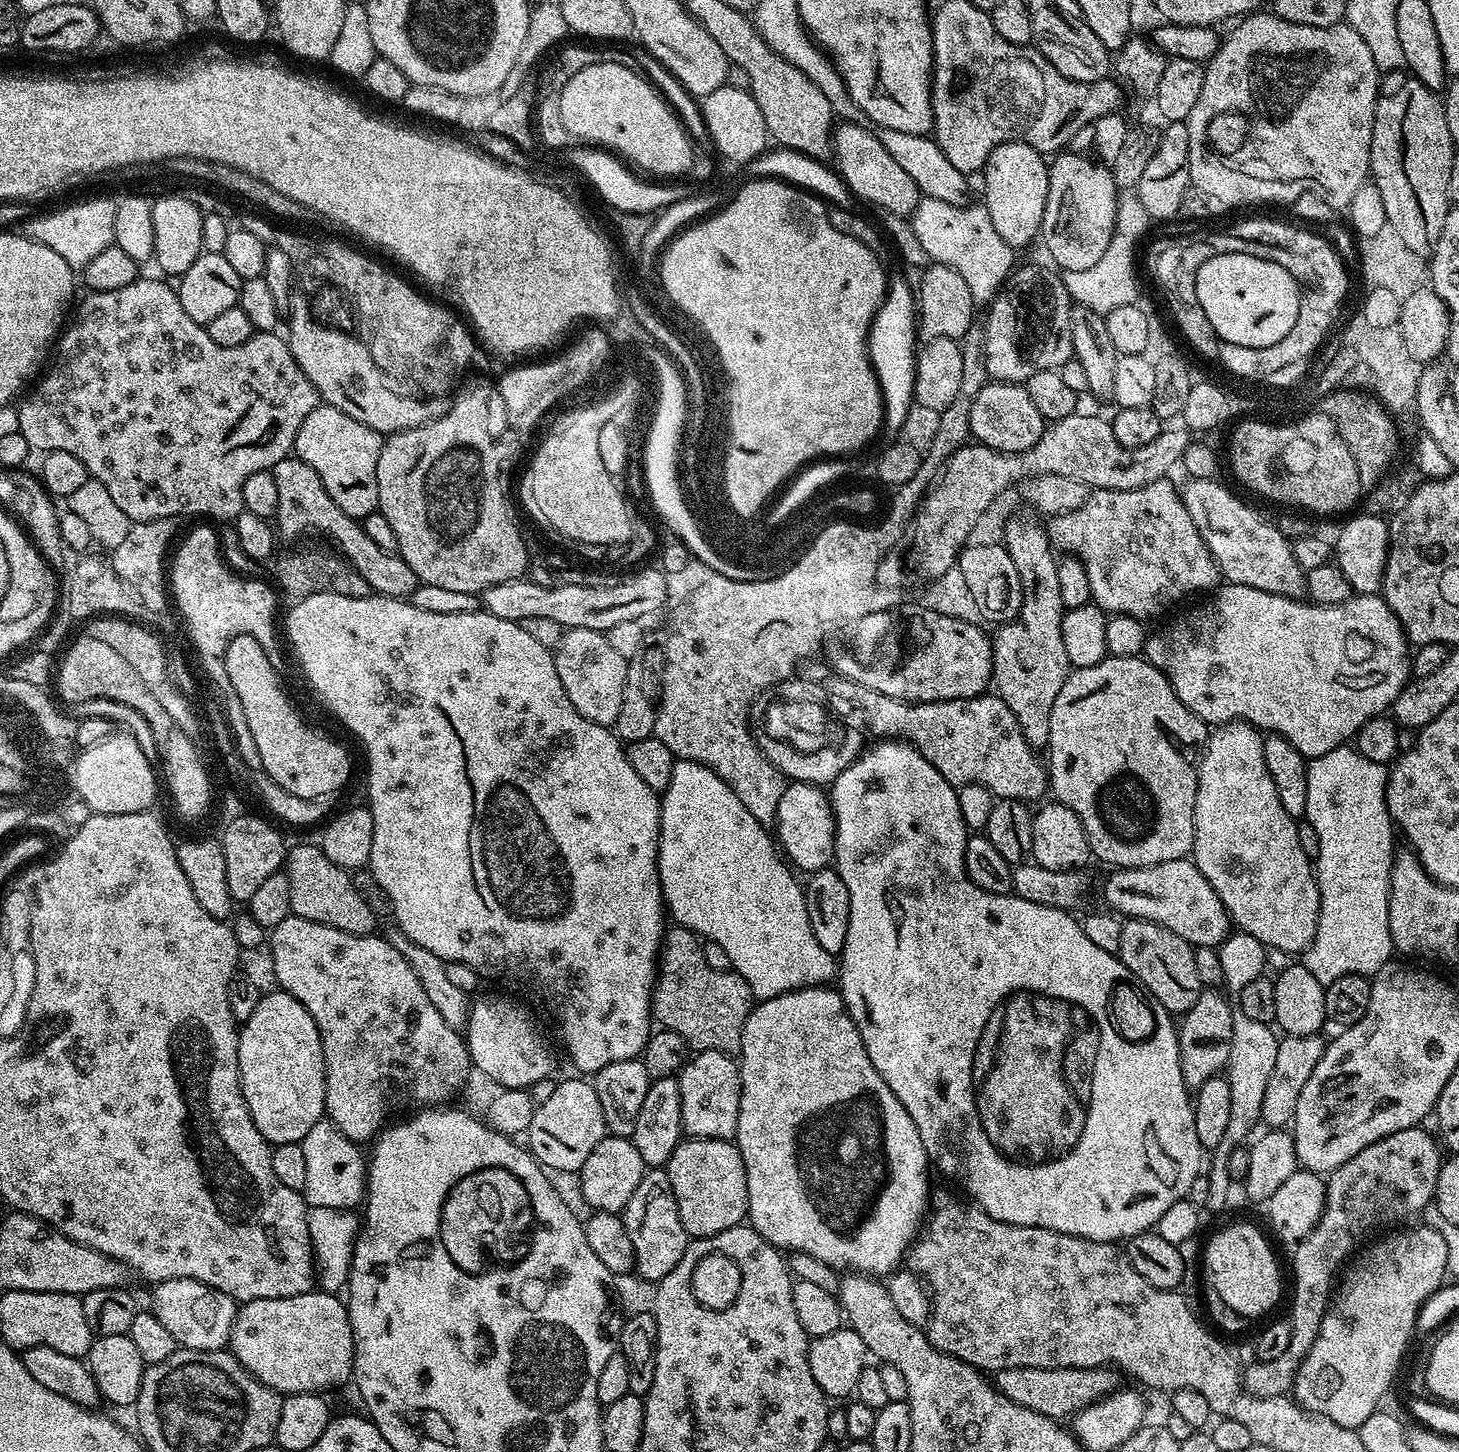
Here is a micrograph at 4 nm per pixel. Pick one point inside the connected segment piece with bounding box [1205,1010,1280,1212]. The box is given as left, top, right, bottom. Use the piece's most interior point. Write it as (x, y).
(1253, 1052)

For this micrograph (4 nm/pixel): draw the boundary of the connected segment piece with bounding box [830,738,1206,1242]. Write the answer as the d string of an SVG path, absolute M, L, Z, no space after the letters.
M888 738L883 742L876 742L872 749L861 751L859 756L846 770L842 770L830 785L830 799L832 801L832 813L836 815L836 854L834 867L836 872L846 882L846 890L850 890L850 926L846 926L846 946L838 953L838 991L844 998L844 1004L853 1022L858 1026L858 1034L862 1034L862 1042L866 1046L866 1054L870 1054L870 1062L874 1062L874 1070L882 1074L886 1086L894 1090L898 1102L906 1106L906 1114L914 1118L914 1126L918 1126L918 1134L922 1138L922 1146L926 1150L929 1161L940 1172L953 1176L971 1197L977 1208L981 1208L986 1214L990 1214L995 1220L1001 1220L1007 1224L1018 1226L1034 1226L1035 1228L1049 1228L1062 1234L1081 1236L1087 1240L1106 1240L1109 1242L1126 1242L1131 1236L1137 1236L1143 1232L1155 1229L1156 1223L1174 1206L1174 1202L1185 1199L1192 1191L1194 1178L1201 1175L1202 1165L1206 1160L1206 1150L1198 1142L1198 1130L1194 1130L1194 1100L1190 1095L1190 1089L1184 1083L1182 1074L1182 1062L1180 1061L1180 1037L1177 1025L1174 1023L1173 1013L1158 1002L1148 992L1147 988L1132 975L1132 971L1120 960L1119 955L1098 950L1090 938L1086 938L1083 927L1071 920L1067 911L1059 908L1050 908L1046 904L1035 904L1032 900L1024 900L1021 896L1009 894L999 896L993 892L982 890L970 882L970 878L964 869L964 851L968 841L970 830L962 822L962 810L958 810L957 789L926 758L922 758L919 750L907 742L901 742L896 738Z

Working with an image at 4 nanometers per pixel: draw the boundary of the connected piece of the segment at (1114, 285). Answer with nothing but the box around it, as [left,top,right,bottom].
[1063,202,1150,313]

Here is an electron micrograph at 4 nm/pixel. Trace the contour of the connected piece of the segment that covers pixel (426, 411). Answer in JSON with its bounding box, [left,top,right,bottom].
[286,304,450,434]

